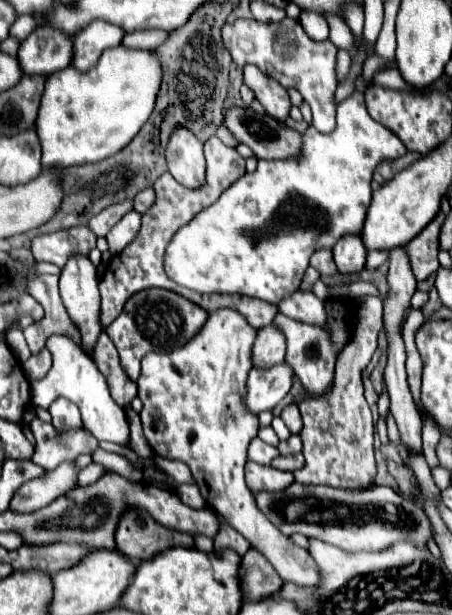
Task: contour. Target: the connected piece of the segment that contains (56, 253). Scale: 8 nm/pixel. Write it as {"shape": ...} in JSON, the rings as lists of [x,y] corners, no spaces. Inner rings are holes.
{"shape":[[[87,226],[43,234],[31,240],[31,252],[37,262],[63,266],[71,254],[89,254],[95,248],[95,234]]]}

